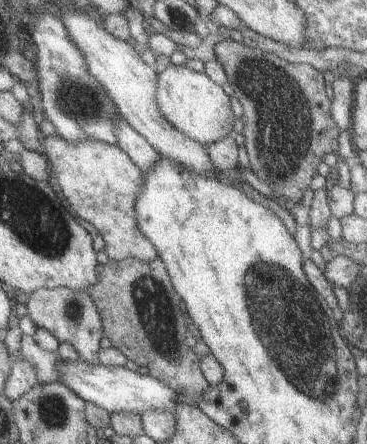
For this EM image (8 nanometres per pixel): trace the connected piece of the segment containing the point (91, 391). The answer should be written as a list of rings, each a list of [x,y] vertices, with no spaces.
[[[59,357],[57,361],[57,381],[63,382],[71,390],[77,392],[77,397],[85,402],[97,404],[99,408],[109,413],[122,411],[142,414],[147,410],[169,410],[174,413],[177,406],[177,392],[167,388],[167,384],[155,380],[151,376],[132,372],[129,368],[118,366],[104,366],[87,362],[83,358],[77,361],[64,360]]]

